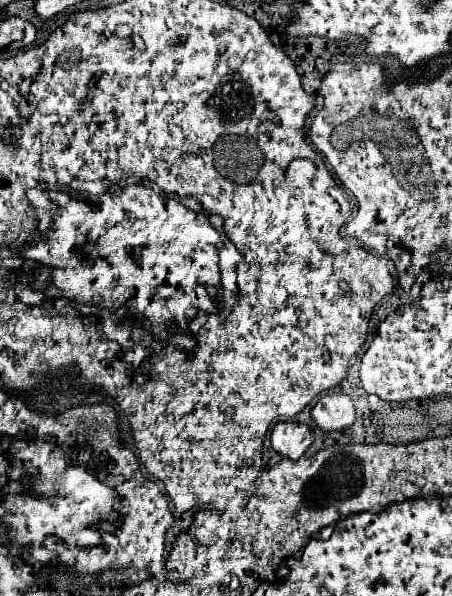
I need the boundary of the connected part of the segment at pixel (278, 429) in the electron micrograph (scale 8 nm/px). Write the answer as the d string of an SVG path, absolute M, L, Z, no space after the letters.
M278 422L272 430L272 448L288 456L292 460L298 460L304 456L306 448L312 444L312 426L300 424L300 422Z

